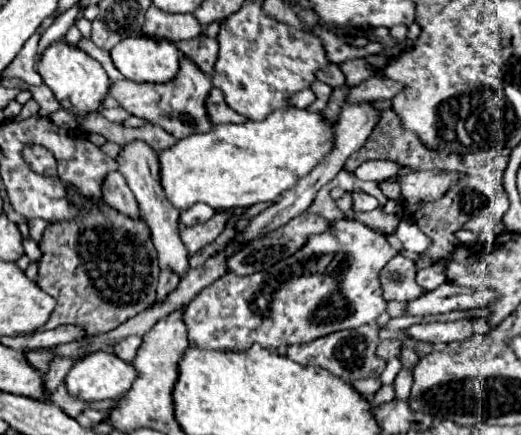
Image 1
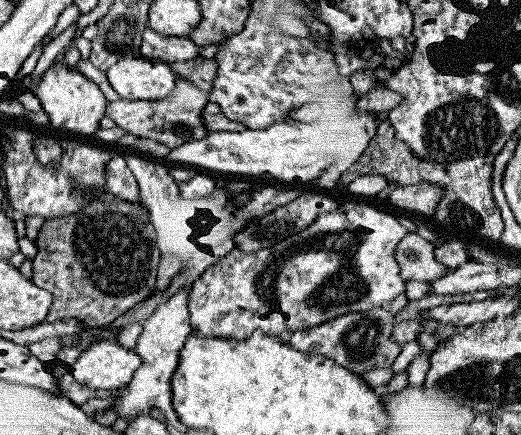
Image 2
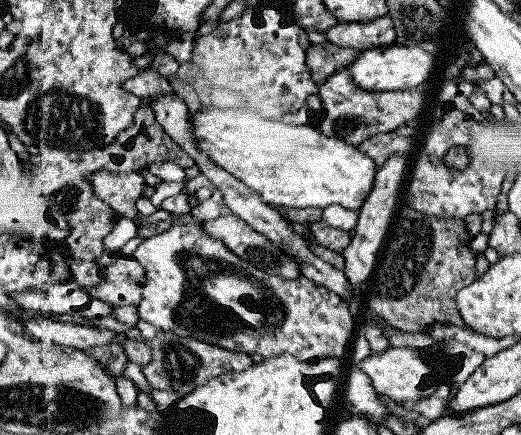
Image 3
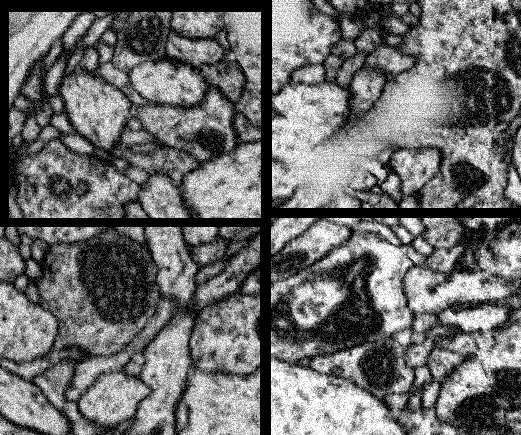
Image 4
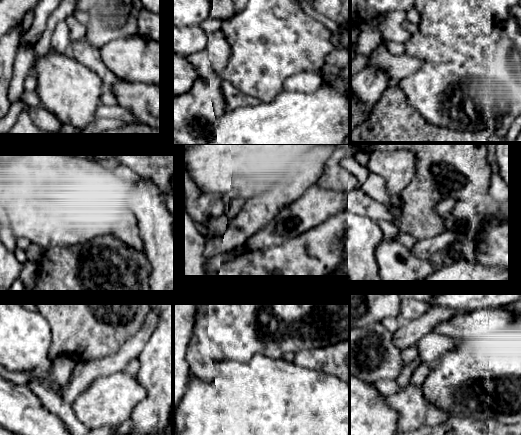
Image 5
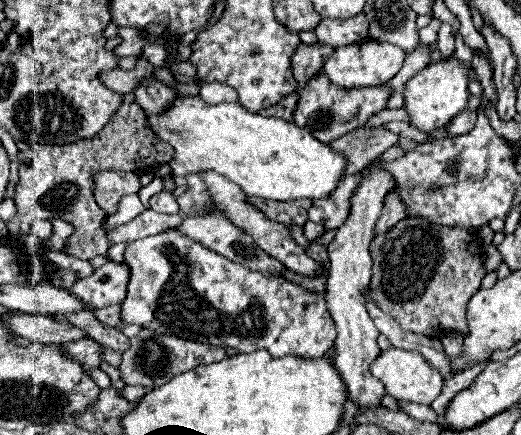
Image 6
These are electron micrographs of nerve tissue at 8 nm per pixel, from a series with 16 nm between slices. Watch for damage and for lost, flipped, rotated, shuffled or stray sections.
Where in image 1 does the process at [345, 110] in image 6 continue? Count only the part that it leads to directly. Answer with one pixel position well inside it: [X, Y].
[178, 107]

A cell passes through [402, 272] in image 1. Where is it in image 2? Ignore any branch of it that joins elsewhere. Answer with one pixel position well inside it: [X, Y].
[416, 255]

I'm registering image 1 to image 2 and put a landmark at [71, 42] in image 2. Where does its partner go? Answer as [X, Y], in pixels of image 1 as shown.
[72, 24]

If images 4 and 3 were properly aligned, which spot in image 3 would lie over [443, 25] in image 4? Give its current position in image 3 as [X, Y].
[90, 48]

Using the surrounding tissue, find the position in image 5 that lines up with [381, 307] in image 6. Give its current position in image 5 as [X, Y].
[136, 331]

